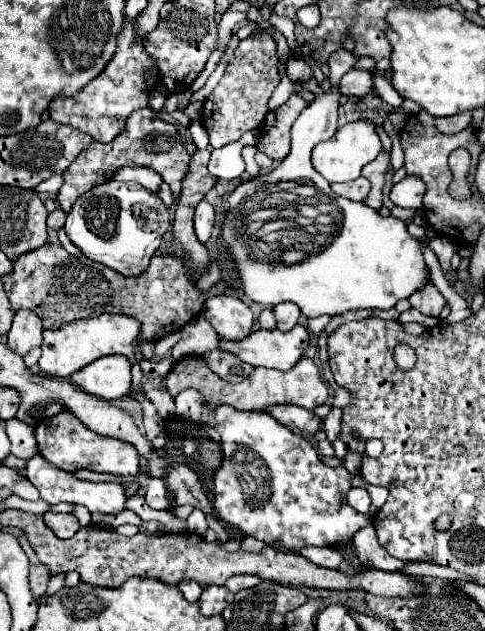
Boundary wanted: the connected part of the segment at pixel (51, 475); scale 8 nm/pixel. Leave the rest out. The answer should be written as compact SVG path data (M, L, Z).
M34 455L28 461L28 469L26 469L26 477L30 479L30 483L38 489L40 497L48 503L62 503L62 501L70 501L76 505L84 505L88 507L88 511L102 511L102 513L120 513L124 511L124 503L126 503L126 495L124 489L118 483L96 483L96 481L84 481L78 479L76 475L68 473L68 471L60 471L58 467L52 467L52 463L48 463L42 455Z

